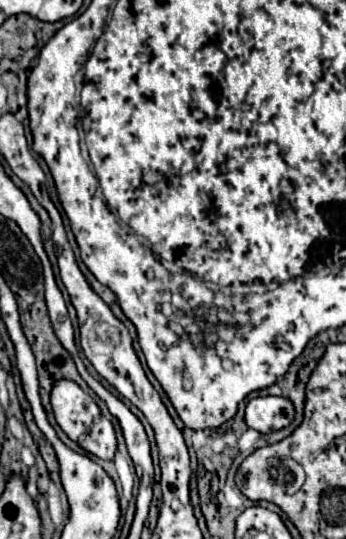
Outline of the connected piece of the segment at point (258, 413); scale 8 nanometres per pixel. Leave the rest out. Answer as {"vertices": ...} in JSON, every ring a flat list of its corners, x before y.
{"vertices":[[255,397,247,403,245,421,259,433,271,433,287,427,295,419,295,405,285,397]]}

